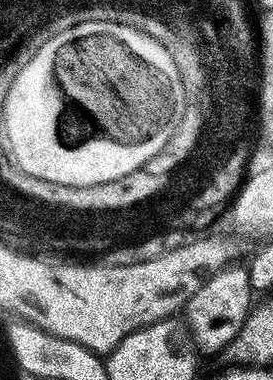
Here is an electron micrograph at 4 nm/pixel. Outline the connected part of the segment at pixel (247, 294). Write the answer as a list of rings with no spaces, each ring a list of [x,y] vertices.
[[[240,264],[223,266],[222,269],[213,271],[203,281],[202,287],[190,299],[184,307],[185,325],[188,333],[199,351],[217,355],[225,350],[228,343],[234,339],[236,332],[244,324],[244,320],[250,315],[252,309],[252,291],[246,266]]]

